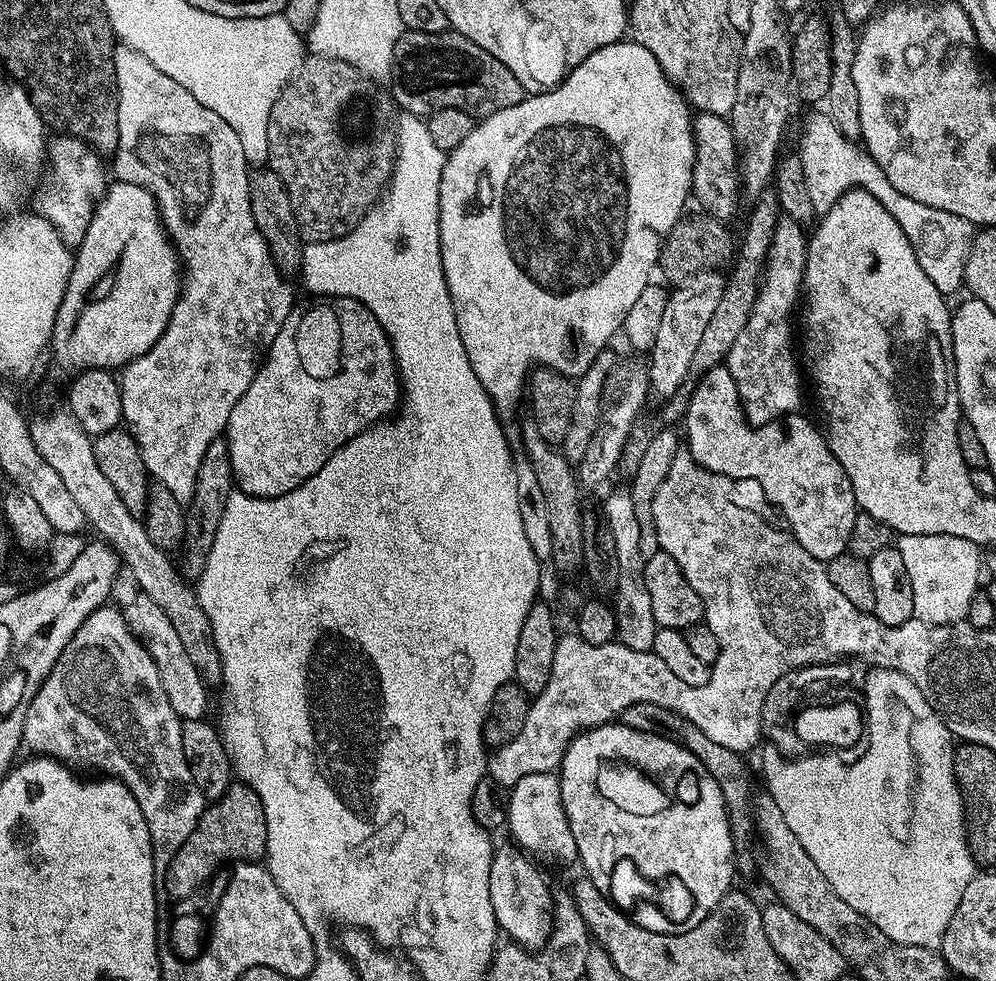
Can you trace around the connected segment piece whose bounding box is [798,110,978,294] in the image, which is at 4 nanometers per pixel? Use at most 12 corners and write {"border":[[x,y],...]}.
{"border":[[827,111],[798,155],[818,214],[865,188],[894,214],[922,270],[961,291],[977,225],[914,202]]}

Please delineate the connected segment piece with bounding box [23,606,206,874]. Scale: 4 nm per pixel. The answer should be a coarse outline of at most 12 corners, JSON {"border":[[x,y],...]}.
{"border":[[94,610],[23,743],[122,781],[160,874],[206,801],[158,666]]}

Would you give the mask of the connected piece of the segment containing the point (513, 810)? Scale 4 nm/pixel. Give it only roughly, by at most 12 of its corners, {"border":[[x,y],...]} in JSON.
{"border":[[556,772],[507,793],[506,832],[537,861],[577,859]]}

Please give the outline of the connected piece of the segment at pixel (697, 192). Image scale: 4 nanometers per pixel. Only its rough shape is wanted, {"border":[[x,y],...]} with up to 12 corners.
{"border":[[696,112],[691,195],[715,220],[740,204],[740,156],[725,117]]}

